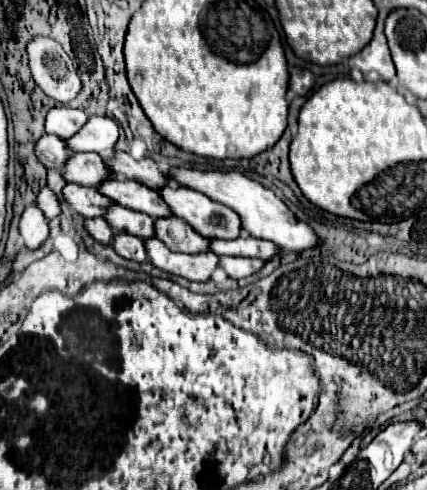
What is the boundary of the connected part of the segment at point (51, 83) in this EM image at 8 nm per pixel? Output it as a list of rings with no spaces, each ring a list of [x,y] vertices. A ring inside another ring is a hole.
[[[33,36],[27,44],[29,68],[37,86],[57,102],[67,104],[81,90],[75,66],[67,60],[61,44],[47,36]]]

